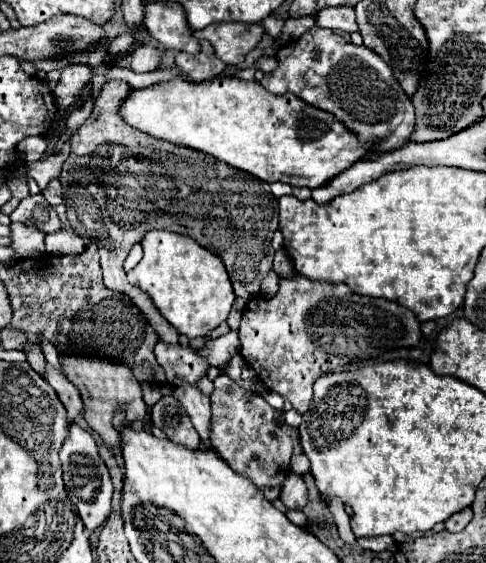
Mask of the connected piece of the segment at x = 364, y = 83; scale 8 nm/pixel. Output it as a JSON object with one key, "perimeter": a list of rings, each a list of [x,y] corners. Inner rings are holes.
{"perimeter":[[[316,25],[296,43],[280,47],[276,59],[278,67],[260,81],[270,93],[292,93],[306,103],[336,115],[362,143],[378,141],[370,155],[392,151],[408,143],[408,137],[414,131],[414,107],[398,85],[390,65],[386,65],[372,49],[364,45],[356,47],[332,29]]]}

